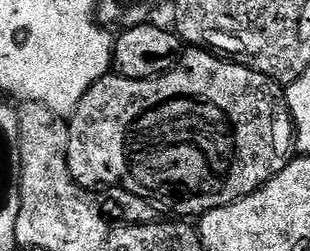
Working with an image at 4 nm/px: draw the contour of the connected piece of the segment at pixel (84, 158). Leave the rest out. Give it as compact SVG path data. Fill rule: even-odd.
M188 49L181 54L180 60L165 75L156 75L152 79L127 79L115 73L103 75L78 101L78 109L67 120L68 125L68 168L72 180L82 189L97 187L121 187L138 197L147 199L161 208L169 207L177 211L180 217L199 217L210 209L225 207L253 195L260 187L265 187L271 179L293 158L294 128L292 114L288 112L288 101L281 84L275 83L270 77L237 63L227 57L221 57L207 49Z

